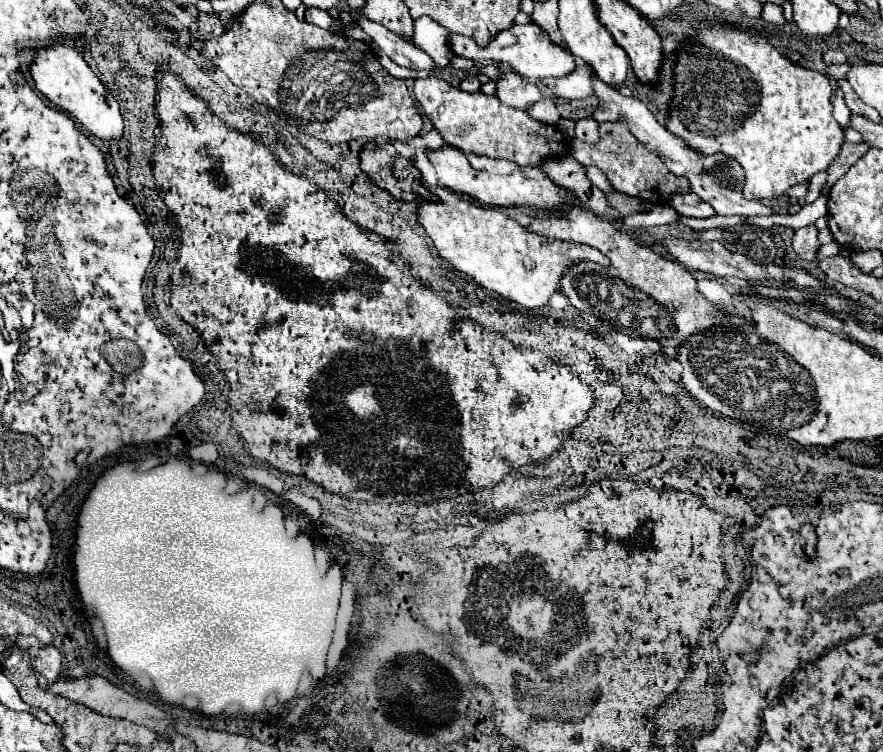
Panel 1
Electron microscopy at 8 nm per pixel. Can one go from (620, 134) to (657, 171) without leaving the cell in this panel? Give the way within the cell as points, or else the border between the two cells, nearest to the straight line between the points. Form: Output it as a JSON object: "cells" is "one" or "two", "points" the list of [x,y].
{"cells":"one","points":[[636,156]]}

